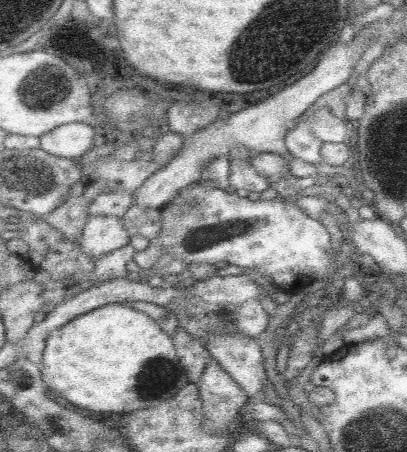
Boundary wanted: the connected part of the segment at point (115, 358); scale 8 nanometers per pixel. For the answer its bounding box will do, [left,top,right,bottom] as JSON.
[39,303,191,413]

